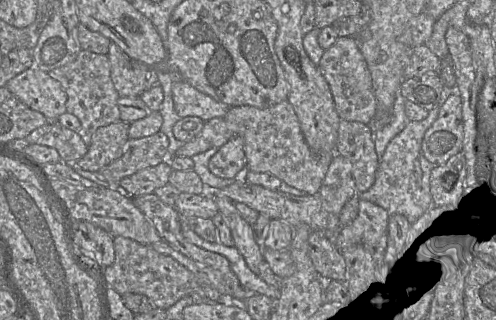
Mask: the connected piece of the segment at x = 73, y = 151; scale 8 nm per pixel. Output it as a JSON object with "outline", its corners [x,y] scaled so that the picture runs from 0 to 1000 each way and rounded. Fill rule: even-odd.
{"outline":[[[115,378],[107,381],[103,406],[89,419],[77,447],[111,463],[123,500],[151,516],[175,478],[179,456],[155,413],[125,394]]]}

